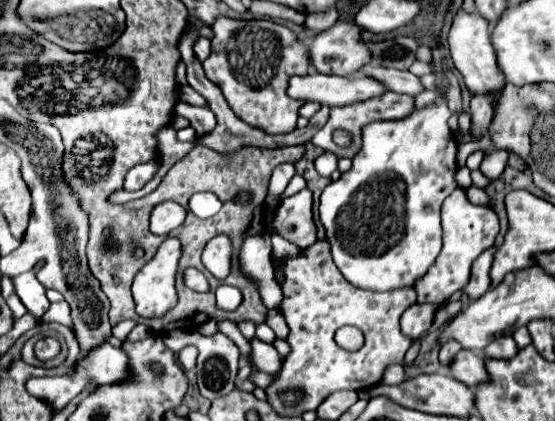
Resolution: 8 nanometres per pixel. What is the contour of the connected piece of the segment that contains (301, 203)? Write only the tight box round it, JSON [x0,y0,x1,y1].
[273,188,317,248]

